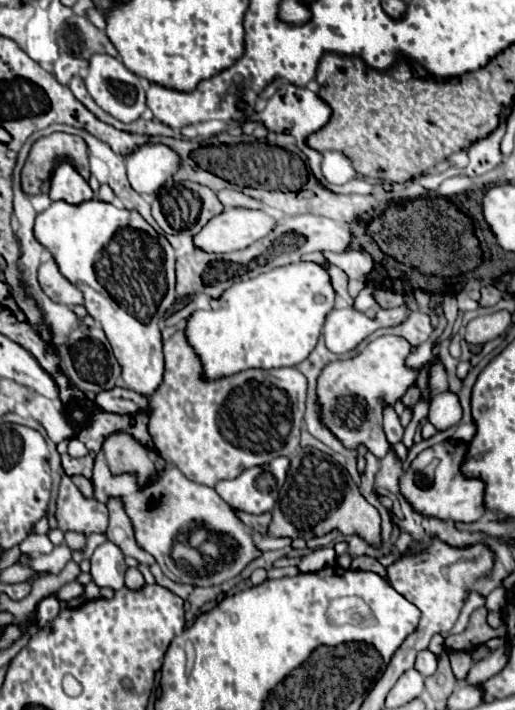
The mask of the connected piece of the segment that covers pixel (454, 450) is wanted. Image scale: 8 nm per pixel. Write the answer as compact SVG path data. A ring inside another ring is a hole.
M449 439L421 451L411 461L403 477L399 479L399 493L417 513L439 521L453 521L453 523L473 523L485 513L483 481L467 479L461 473L461 461L465 451L467 451L467 443Z

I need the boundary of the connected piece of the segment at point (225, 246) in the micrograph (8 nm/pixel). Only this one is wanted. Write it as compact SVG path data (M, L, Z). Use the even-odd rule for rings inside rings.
M231 207L213 217L205 229L195 235L195 245L209 253L229 253L245 249L267 237L275 229L275 217L263 209Z

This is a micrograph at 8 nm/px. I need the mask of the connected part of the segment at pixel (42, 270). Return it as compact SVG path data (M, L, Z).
M49 259L47 263L43 263L39 267L39 283L43 287L43 291L55 301L55 303L63 303L63 305L83 305L83 293L69 283L57 263L53 259Z

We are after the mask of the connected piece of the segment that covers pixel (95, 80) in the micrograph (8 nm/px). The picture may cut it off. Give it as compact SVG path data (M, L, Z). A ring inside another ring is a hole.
M93 55L89 59L89 71L87 71L87 77L85 77L85 85L87 85L87 91L91 93L91 97L95 99L95 103L103 111L107 111L109 115L113 115L115 119L119 119L123 123L133 123L147 109L147 105L145 105L145 89L143 89L141 79L135 73L131 73L115 57Z

